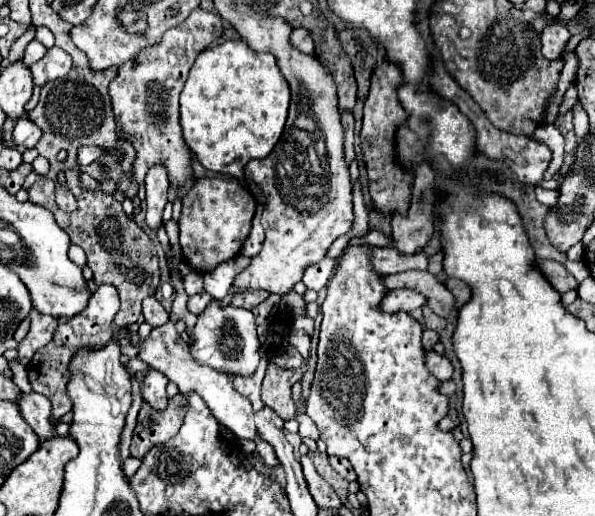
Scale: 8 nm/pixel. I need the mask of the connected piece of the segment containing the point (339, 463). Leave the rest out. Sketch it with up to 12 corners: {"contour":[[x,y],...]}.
{"contour":[[329,458],[345,480],[355,480],[351,464],[345,458]]}

